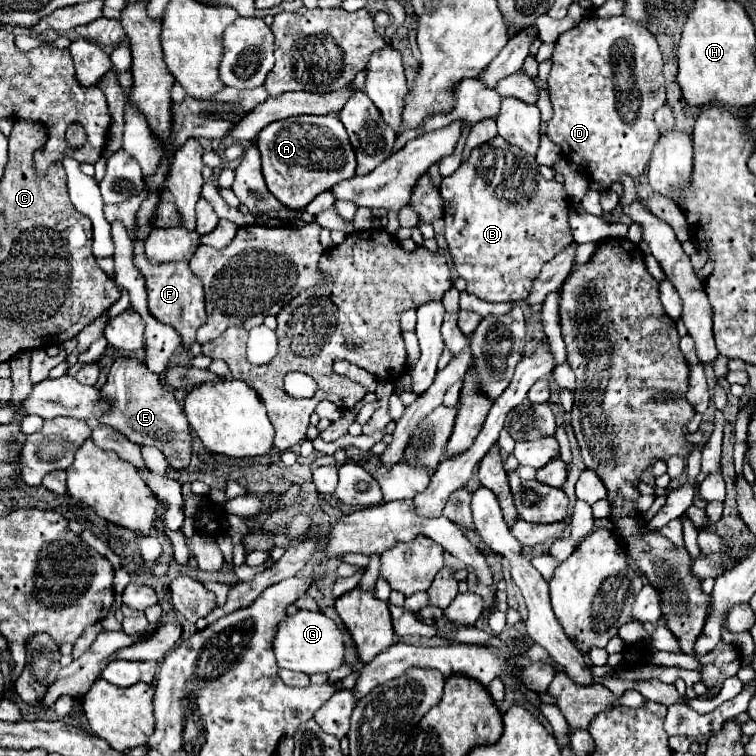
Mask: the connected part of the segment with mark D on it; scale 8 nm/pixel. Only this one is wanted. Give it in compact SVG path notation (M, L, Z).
M622 15L608 19L586 17L580 21L580 25L558 37L552 59L554 65L548 85L554 117L546 125L546 135L560 145L564 159L576 163L590 179L598 181L602 189L610 189L610 183L620 181L624 173L632 177L642 175L660 137L654 123L654 111L666 101L662 71L664 61L658 51L656 37L648 29L642 29L642 25L626 21Z

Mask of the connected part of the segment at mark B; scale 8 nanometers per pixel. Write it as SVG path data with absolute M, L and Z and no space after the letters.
M496 137L494 141L486 143L486 145L480 145L478 149L474 149L474 153L470 155L470 161L464 161L458 171L454 173L454 177L446 177L442 179L442 185L440 185L440 195L444 199L444 235L446 235L446 241L448 241L448 249L450 249L450 257L452 257L452 263L454 263L454 269L456 273L466 281L466 291L476 295L478 299L482 301L490 301L490 303L500 303L500 301L522 301L526 299L526 293L530 291L530 285L534 281L534 277L540 273L542 265L548 263L554 255L558 255L562 249L566 249L572 241L572 231L570 231L570 223L568 223L568 213L570 213L570 201L566 199L566 191L564 191L564 185L558 183L558 181L546 181L540 171L536 169L538 163L534 161L532 155L528 155L526 151L510 145L508 141L504 141L502 137Z

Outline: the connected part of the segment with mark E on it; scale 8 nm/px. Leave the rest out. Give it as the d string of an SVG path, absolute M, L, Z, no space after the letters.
M120 357L114 361L108 383L102 387L102 393L110 397L112 407L106 417L100 417L100 423L114 425L122 435L126 435L136 445L158 447L172 469L184 469L190 463L192 455L192 433L186 421L186 415L176 401L170 389L164 389L158 375L150 373L142 361L136 357Z

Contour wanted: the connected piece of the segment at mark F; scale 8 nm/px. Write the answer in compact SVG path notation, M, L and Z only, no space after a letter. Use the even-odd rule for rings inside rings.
M150 193L150 197L142 203L142 209L138 211L138 229L132 235L132 239L134 239L134 263L138 265L138 269L142 269L142 275L146 279L150 313L154 317L158 317L158 321L174 327L182 337L182 345L186 349L190 349L190 345L196 339L198 327L206 323L204 289L202 289L202 283L198 281L198 277L194 277L192 269L188 267L186 261L166 263L166 265L152 265L146 261L146 257L142 253L142 237L146 237L146 233L150 233L152 219L154 219L154 193Z

